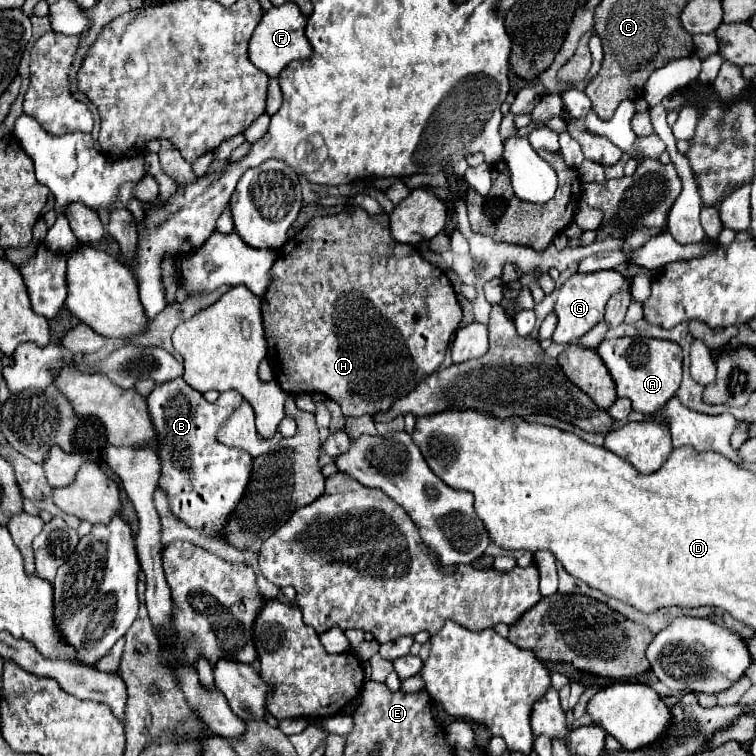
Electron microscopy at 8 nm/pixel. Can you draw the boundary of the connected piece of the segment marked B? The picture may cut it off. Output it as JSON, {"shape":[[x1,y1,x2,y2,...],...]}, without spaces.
{"shape":[[183,379,161,383,147,397,151,423,157,433,157,455,161,461,159,487,167,493,169,509,189,527,205,531,209,537,225,545,223,529,245,495,253,457,243,449,219,443,217,433,241,403,243,395,237,391,225,391,215,403,207,403,205,397]]}

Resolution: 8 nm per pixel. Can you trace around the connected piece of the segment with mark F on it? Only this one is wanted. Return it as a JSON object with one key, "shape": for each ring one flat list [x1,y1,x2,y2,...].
{"shape":[[287,3,287,5,281,5,281,7,271,7,261,23,257,25,251,41,249,41,249,59,251,63,265,71,269,77,277,77,283,67,287,67,291,61,297,61,297,59,307,59,313,55,313,47,309,43,309,39,305,37,305,23,307,19,303,17,303,13,299,11,297,5,293,3]]}

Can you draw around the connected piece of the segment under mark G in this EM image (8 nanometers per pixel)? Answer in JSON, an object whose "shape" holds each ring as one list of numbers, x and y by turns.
{"shape":[[597,271,597,273,575,273,573,277,569,277,561,289,557,291,557,303,555,303,555,313,557,313,557,329,553,333,553,341,555,343,575,343,583,333,587,333,591,327,595,327,605,311,607,301,611,299,611,295,619,293,621,289,631,287,629,277,621,275,619,271]]}

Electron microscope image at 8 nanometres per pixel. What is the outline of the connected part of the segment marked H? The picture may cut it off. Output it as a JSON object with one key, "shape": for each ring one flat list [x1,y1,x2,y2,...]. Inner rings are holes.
{"shape":[[353,207,353,209,337,213,337,215,323,215,323,217,311,219,303,231,299,231,293,239,289,239,279,249,277,261,271,267,271,273,273,273,273,281,263,295,263,325,265,325,267,341,269,341,267,359,271,363,275,381,287,393,325,393,327,397,331,397,333,401,339,403,343,415,359,417,359,415,375,415,377,411,383,413,397,399,411,393,421,379,429,377,443,363,451,335,453,335,455,327,461,323,461,307,459,307,457,295,455,295,447,275,439,267,425,261,411,245,397,243,391,237,387,213,383,213,379,217,369,217,367,211,363,211,361,207]]}

